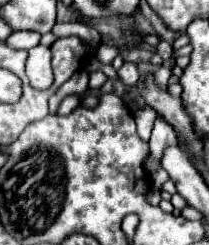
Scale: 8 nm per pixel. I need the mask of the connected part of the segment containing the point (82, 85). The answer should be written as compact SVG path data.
M78 71L78 75L74 75L70 81L66 81L56 93L54 93L54 99L52 99L52 105L50 105L50 113L58 113L58 105L64 97L76 93L76 95L84 95L88 89L88 71Z

